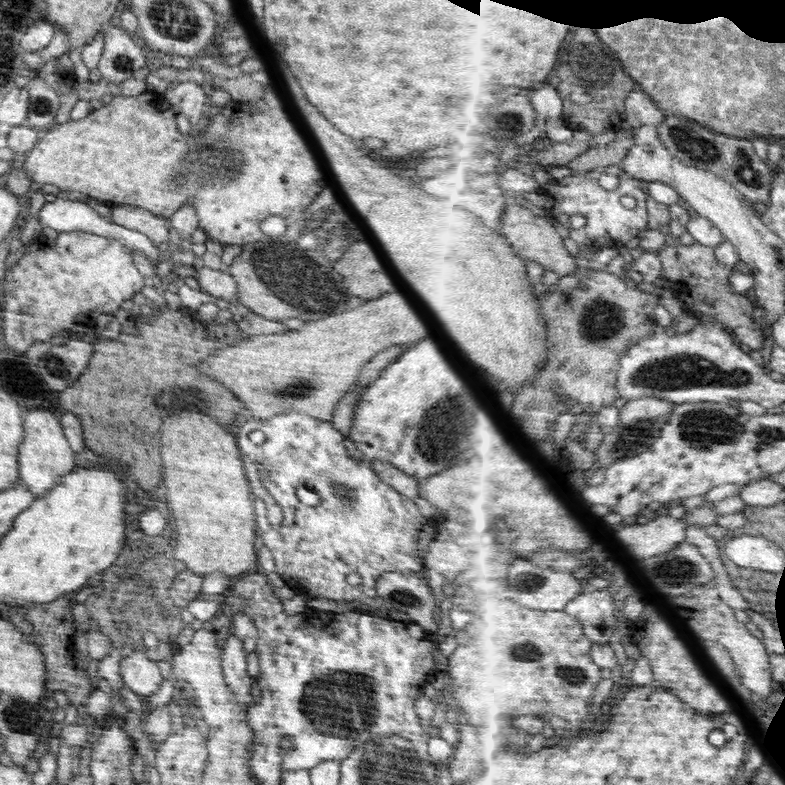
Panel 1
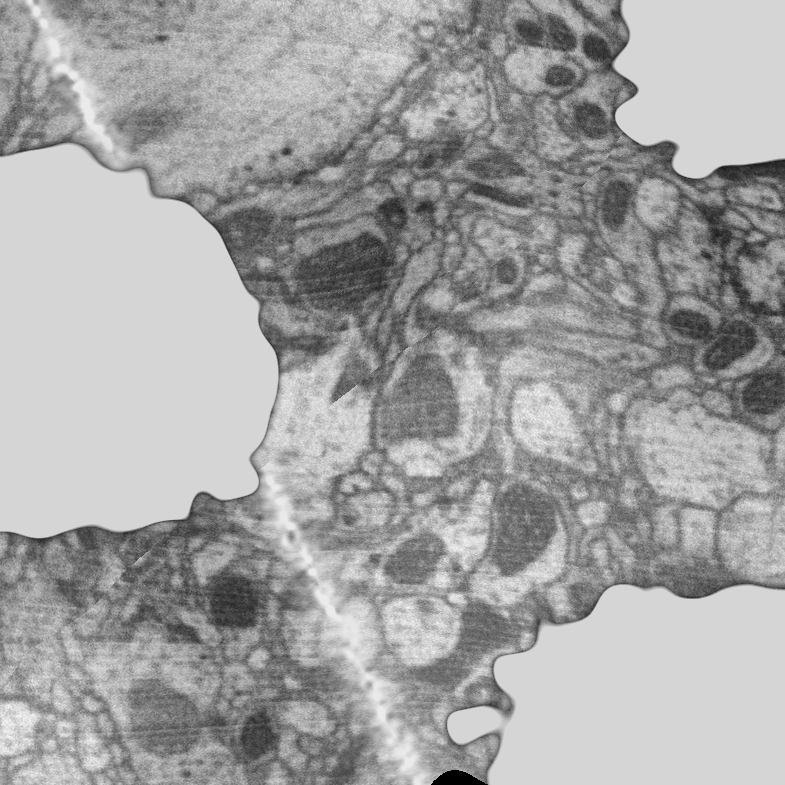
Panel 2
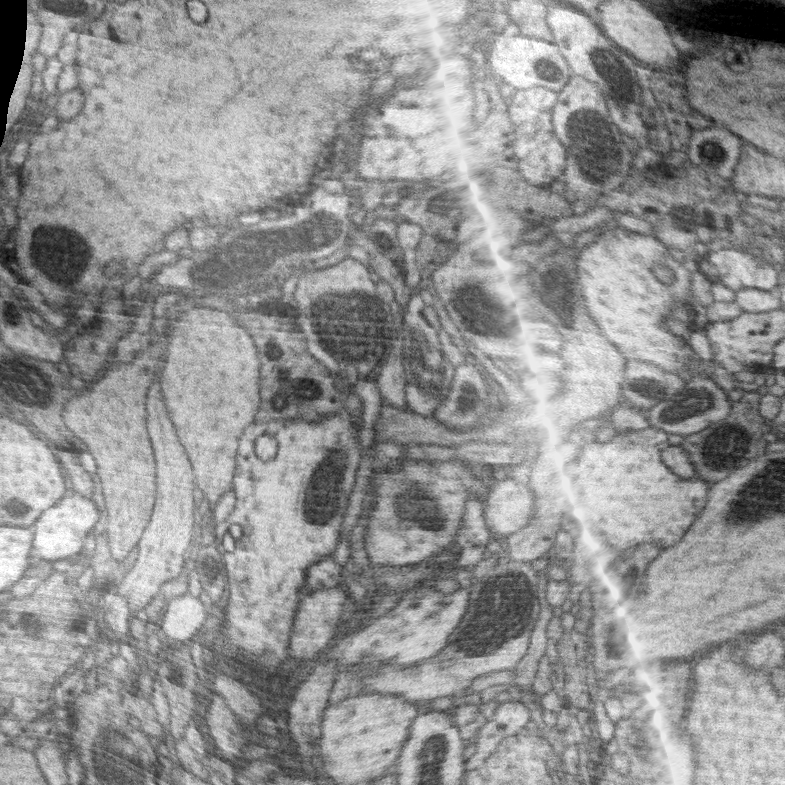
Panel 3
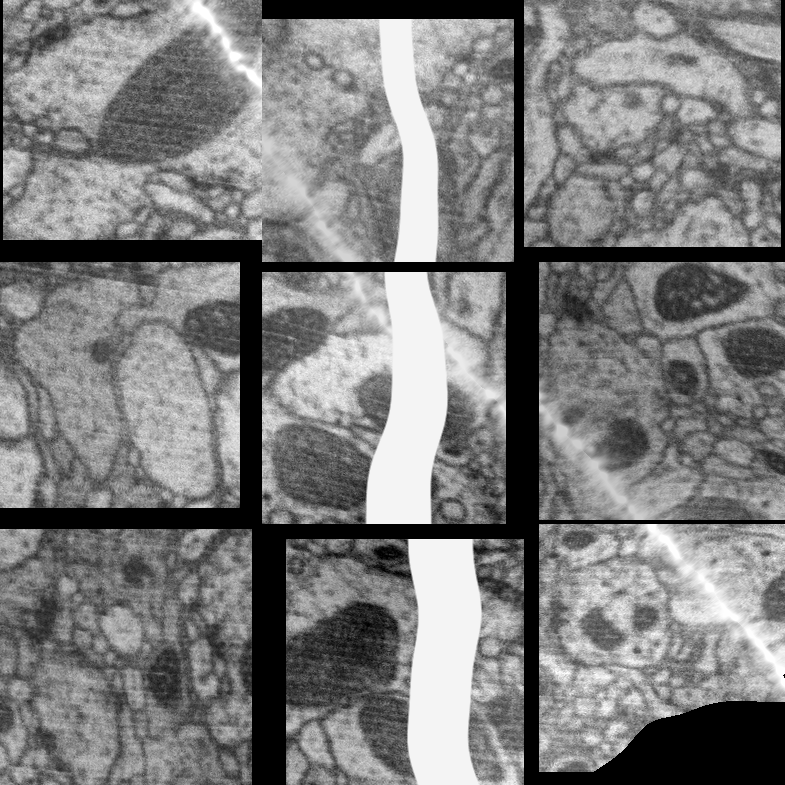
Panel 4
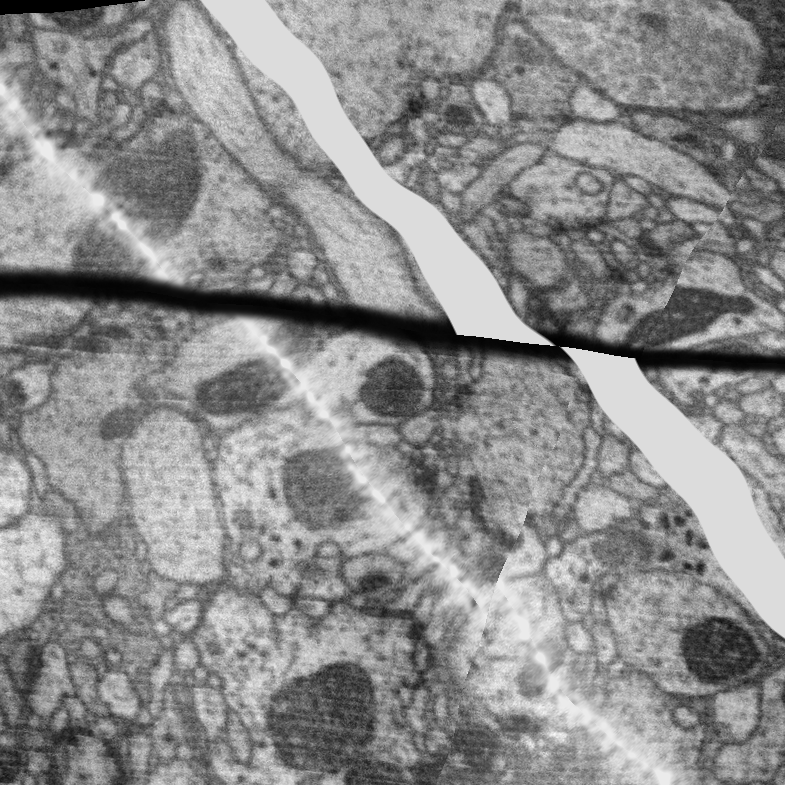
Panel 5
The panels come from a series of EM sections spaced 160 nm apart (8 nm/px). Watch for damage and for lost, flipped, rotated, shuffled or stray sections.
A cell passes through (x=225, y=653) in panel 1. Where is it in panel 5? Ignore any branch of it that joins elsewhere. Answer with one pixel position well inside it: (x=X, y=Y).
(x=210, y=709)

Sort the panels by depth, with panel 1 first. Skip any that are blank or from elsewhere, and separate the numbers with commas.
1, 5, 4, 2, 3

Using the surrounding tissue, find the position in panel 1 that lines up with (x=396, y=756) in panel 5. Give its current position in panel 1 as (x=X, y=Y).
(x=415, y=749)

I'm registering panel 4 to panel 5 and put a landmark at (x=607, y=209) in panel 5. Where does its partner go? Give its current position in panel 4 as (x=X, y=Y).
(x=646, y=135)

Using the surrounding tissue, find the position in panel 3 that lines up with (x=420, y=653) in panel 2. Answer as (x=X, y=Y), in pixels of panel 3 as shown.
(x=357, y=782)

